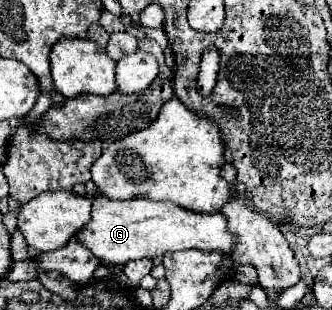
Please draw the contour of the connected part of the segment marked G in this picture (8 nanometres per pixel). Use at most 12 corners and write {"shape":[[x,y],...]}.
{"shape":[[93,182],[77,240],[103,264],[231,254],[223,214],[111,200]]}

